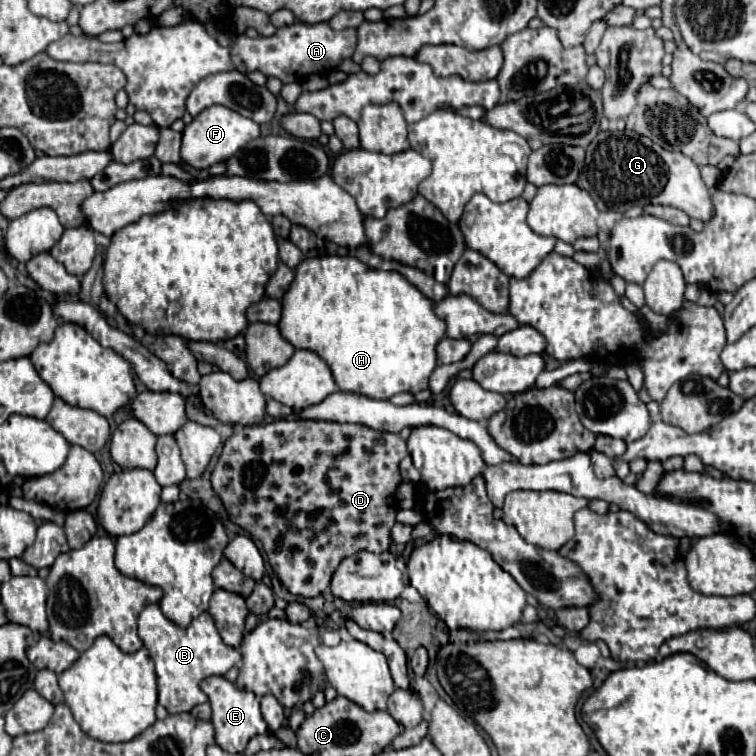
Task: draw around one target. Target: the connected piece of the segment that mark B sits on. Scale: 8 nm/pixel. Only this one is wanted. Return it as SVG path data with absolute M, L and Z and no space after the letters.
M148 604L138 618L138 634L156 664L158 702L168 710L168 714L190 712L196 704L206 702L208 696L198 688L200 682L208 676L226 674L242 658L238 650L222 642L208 612L202 612L198 618L194 618L190 626L180 628L162 614L158 604Z

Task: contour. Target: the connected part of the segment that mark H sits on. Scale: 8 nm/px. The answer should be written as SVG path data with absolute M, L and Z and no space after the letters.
M318 256L304 258L294 270L294 284L282 298L280 334L294 348L316 352L332 370L342 392L356 392L376 400L388 400L394 394L416 394L428 388L428 378L436 368L436 344L444 338L444 322L434 314L434 302L428 300L398 272L374 270L354 256Z

